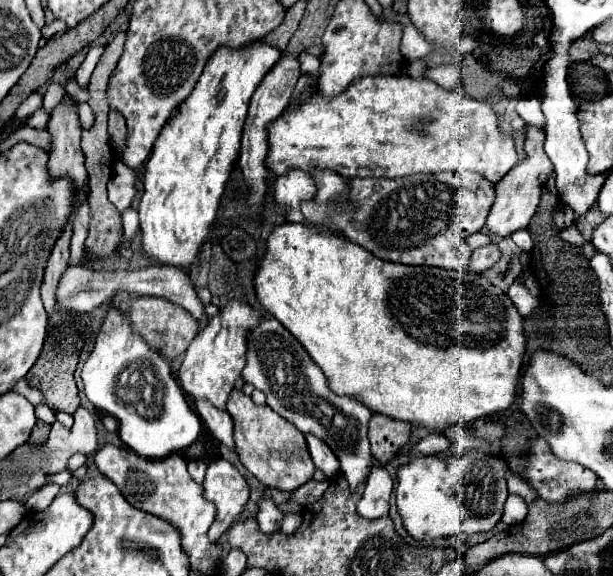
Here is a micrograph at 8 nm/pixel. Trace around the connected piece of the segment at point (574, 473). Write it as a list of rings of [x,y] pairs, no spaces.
[[[536,439],[530,443],[530,461],[526,481],[538,491],[538,495],[546,501],[564,501],[570,493],[594,491],[596,475],[578,463],[560,461],[552,455],[548,443],[544,439]]]

